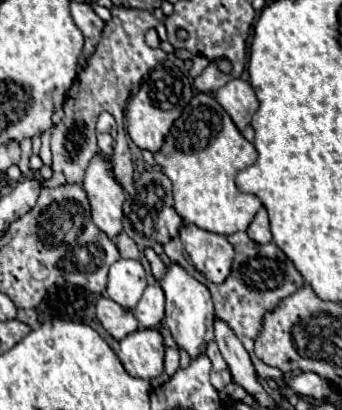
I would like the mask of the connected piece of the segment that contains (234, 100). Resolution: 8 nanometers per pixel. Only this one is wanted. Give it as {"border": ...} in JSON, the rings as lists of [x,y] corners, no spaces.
{"border":[[[231,79],[215,93],[215,99],[217,97],[217,103],[229,113],[229,117],[241,131],[251,123],[253,113],[259,109],[259,99],[255,97],[251,83],[245,79]]]}

